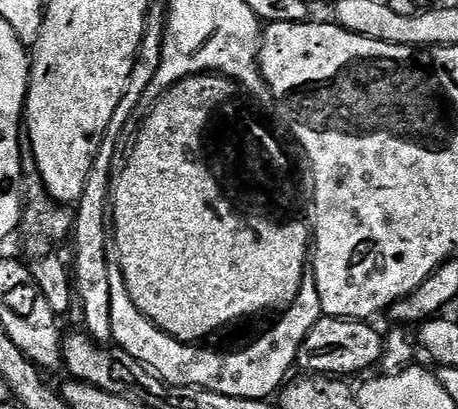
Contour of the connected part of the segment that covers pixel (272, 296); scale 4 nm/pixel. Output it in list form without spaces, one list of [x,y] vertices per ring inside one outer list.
[[[194,73],[193,76],[186,76],[178,80],[165,92],[161,99],[157,100],[154,107],[145,113],[142,129],[138,132],[138,141],[134,144],[134,149],[130,152],[130,161],[126,164],[126,169],[121,169],[116,183],[112,188],[112,244],[116,249],[116,264],[120,269],[122,277],[128,286],[130,297],[140,311],[145,314],[150,321],[160,330],[164,330],[169,336],[174,336],[178,340],[187,342],[202,342],[205,336],[214,336],[222,330],[218,324],[225,320],[230,320],[233,316],[241,316],[243,312],[252,312],[254,309],[267,308],[267,304],[287,304],[294,303],[298,297],[298,291],[302,285],[302,279],[308,272],[308,257],[312,252],[312,230],[291,225],[287,228],[280,228],[276,224],[262,224],[262,220],[254,220],[254,224],[246,224],[246,220],[238,220],[226,204],[222,204],[222,196],[218,196],[218,189],[214,188],[214,182],[207,175],[205,168],[197,165],[198,144],[202,144],[202,128],[206,128],[206,118],[218,100],[226,99],[228,86],[231,80],[229,77],[219,73]]]

